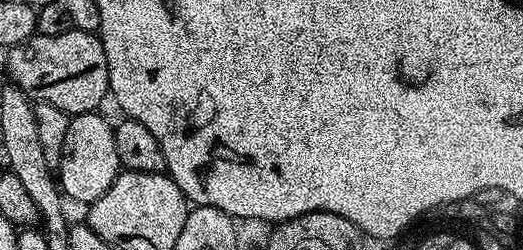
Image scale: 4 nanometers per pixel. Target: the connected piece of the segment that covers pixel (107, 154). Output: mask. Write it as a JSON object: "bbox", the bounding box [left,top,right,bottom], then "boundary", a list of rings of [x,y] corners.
{"bbox":[59,111,122,206],"boundary":[[[95,111],[81,112],[72,117],[67,126],[67,138],[63,138],[59,183],[62,193],[70,201],[78,200],[82,206],[94,204],[103,194],[107,194],[111,182],[115,182],[117,173],[122,171],[119,150],[115,150],[114,125],[108,124],[101,115],[100,111]]]}

